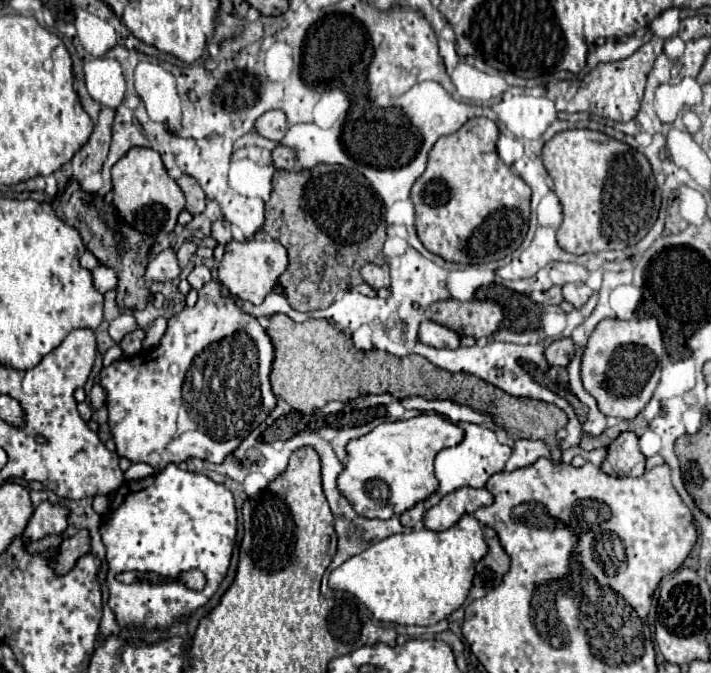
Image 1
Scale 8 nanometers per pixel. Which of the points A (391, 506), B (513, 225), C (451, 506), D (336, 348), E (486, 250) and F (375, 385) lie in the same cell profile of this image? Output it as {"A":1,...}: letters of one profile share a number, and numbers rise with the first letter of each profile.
{"A":1,"B":2,"C":3,"D":4,"E":2,"F":4}

